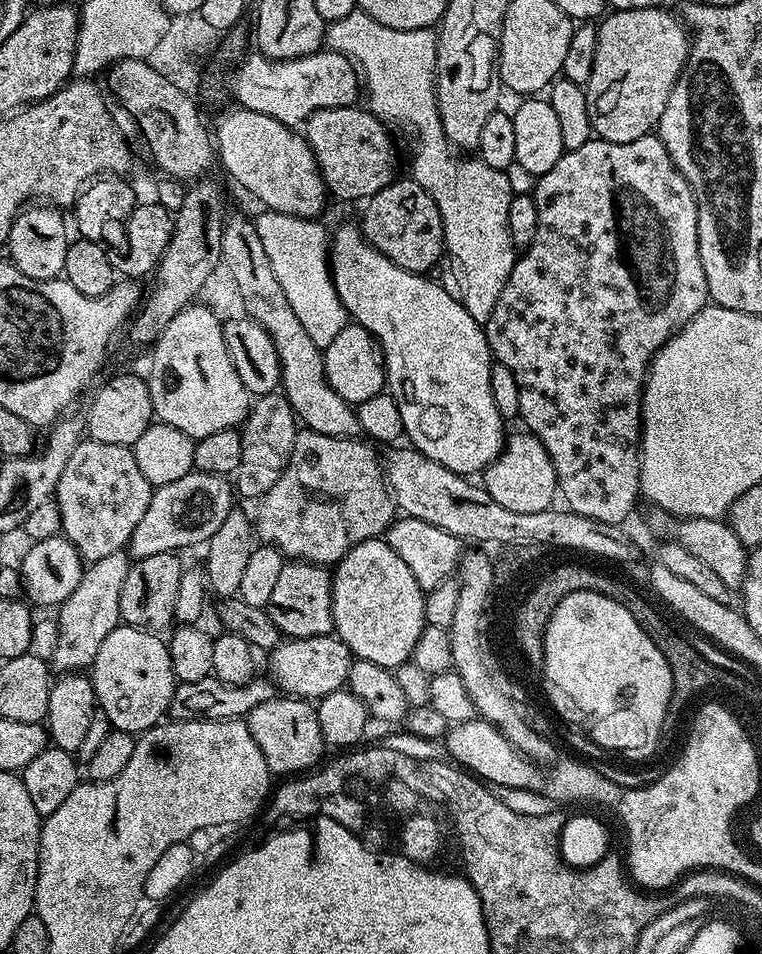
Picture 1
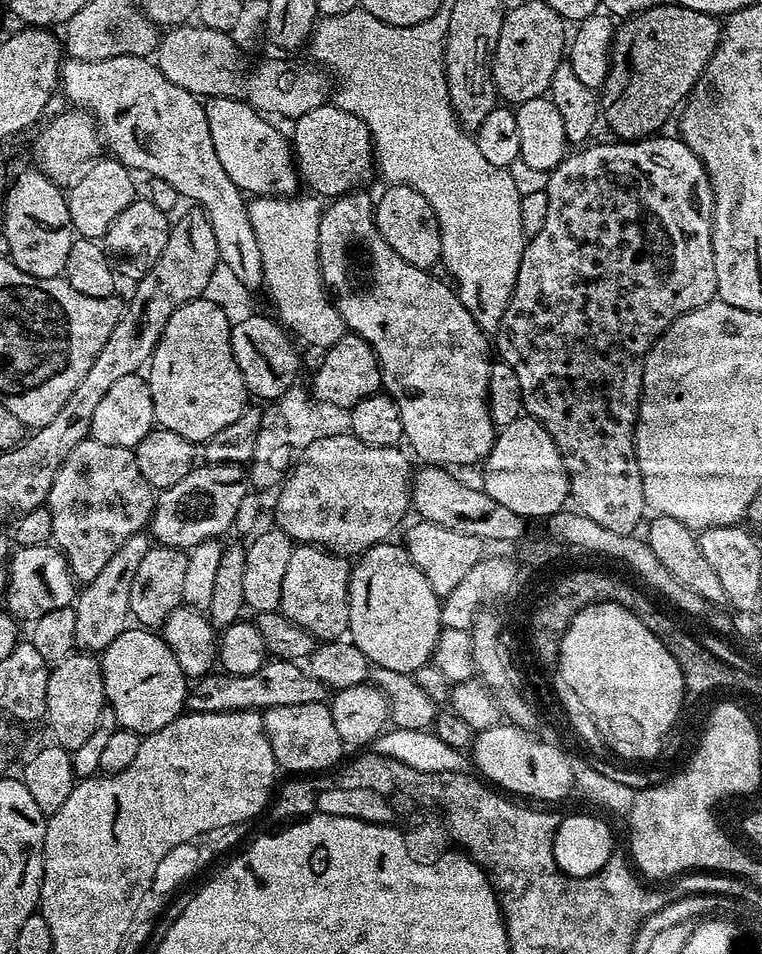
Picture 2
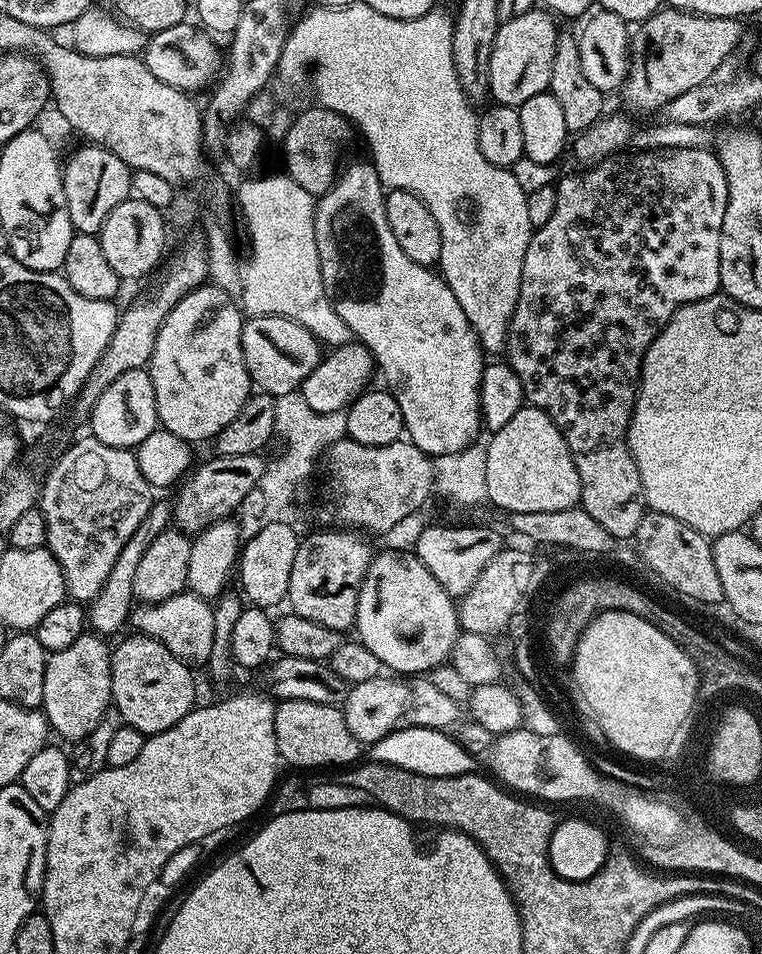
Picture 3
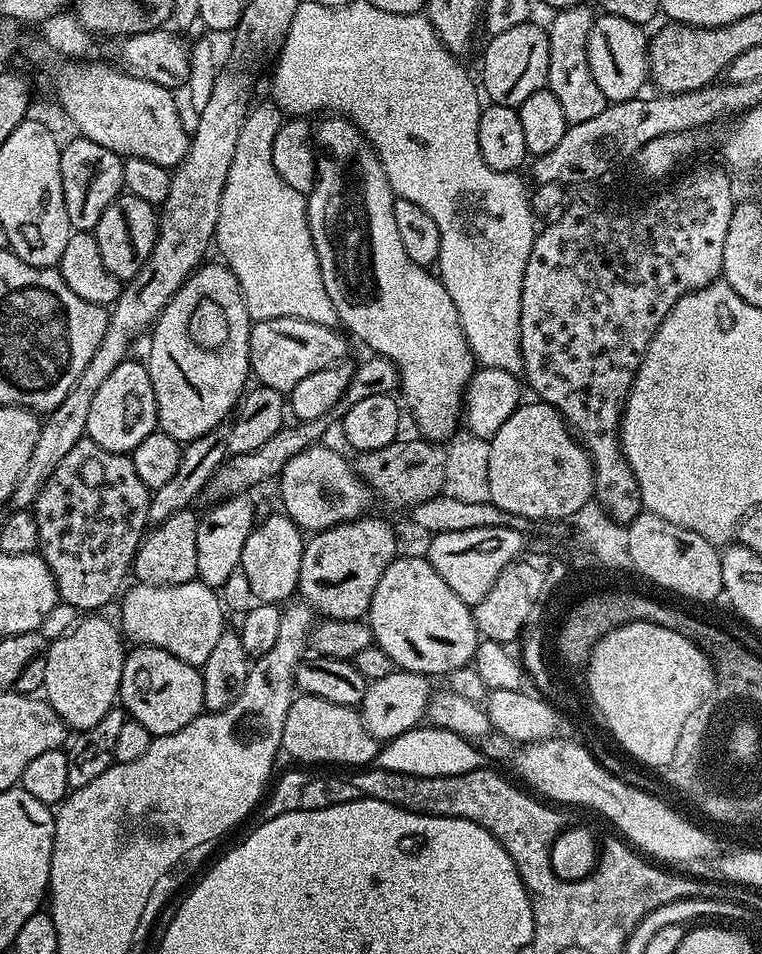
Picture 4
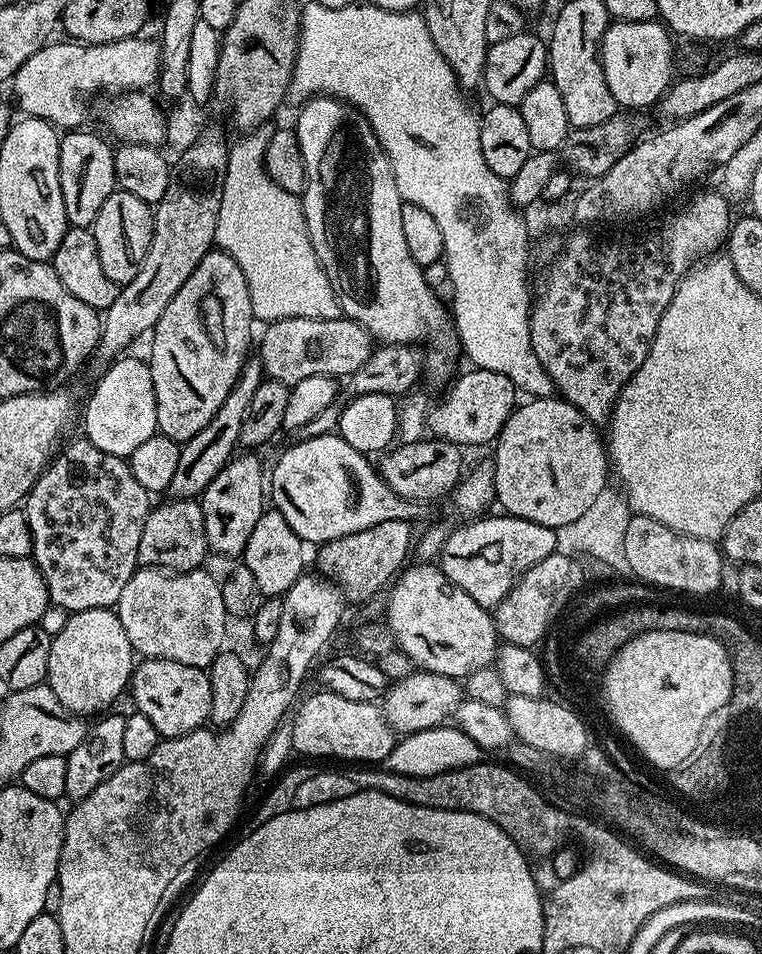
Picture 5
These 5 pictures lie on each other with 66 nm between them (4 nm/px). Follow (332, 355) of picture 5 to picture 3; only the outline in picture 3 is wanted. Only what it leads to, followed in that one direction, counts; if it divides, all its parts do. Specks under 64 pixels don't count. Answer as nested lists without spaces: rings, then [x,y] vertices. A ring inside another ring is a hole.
[[[248,316],[242,326],[242,358],[253,385],[268,396],[278,397],[299,389],[310,370],[320,364],[322,345],[310,330],[290,318]]]

